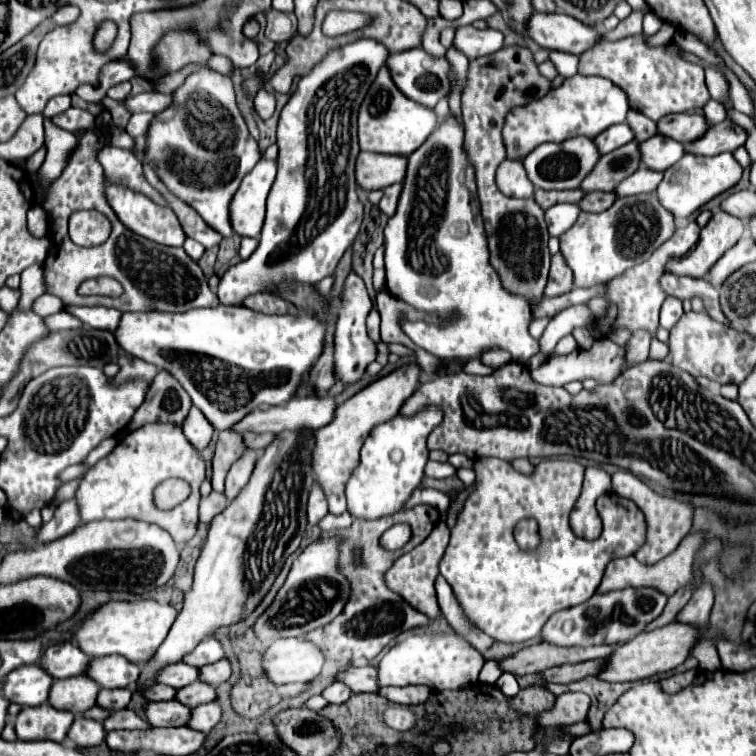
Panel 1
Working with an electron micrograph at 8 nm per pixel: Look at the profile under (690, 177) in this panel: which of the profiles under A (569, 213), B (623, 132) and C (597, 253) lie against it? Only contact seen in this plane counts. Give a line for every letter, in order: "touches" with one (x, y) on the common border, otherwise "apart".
A: apart
B: apart
C: touches (664, 207)

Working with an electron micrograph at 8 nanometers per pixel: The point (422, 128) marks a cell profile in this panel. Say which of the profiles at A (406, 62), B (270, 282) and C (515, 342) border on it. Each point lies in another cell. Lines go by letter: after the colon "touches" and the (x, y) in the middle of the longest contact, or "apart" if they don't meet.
A: touches (403, 92)
B: touches (359, 107)
C: touches (425, 140)

